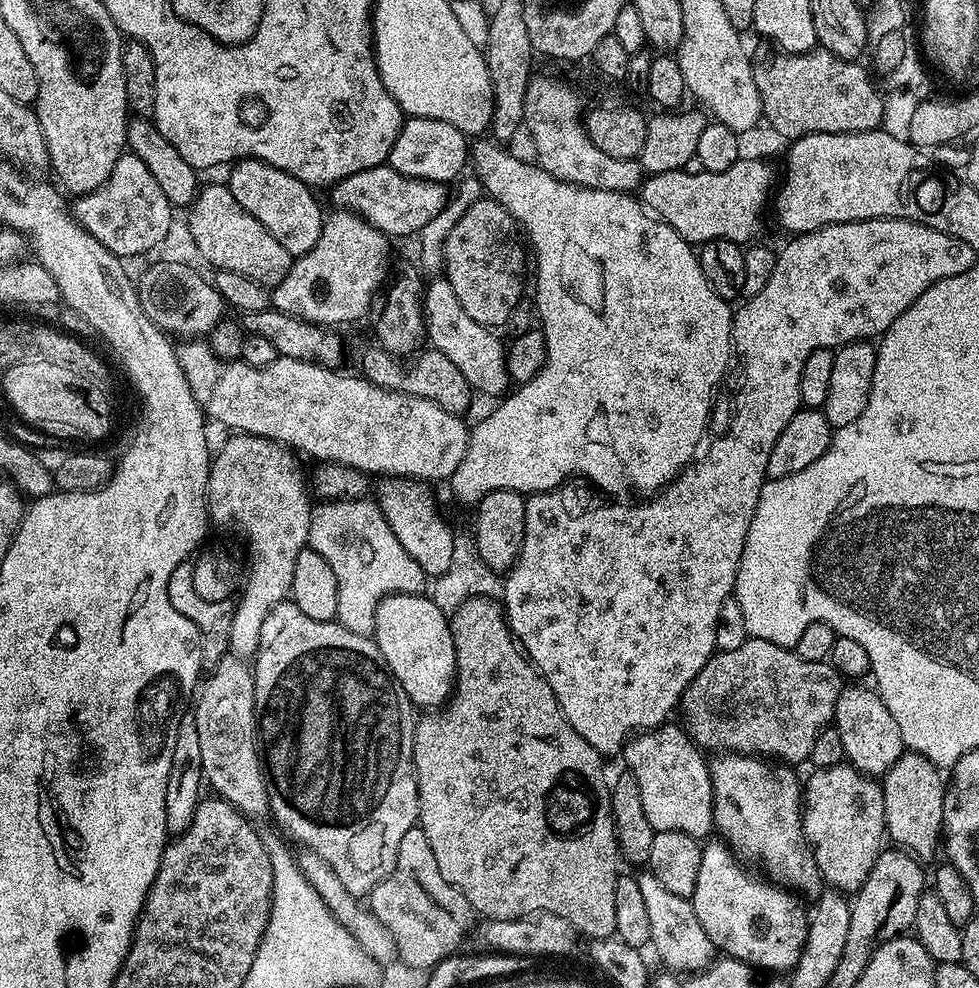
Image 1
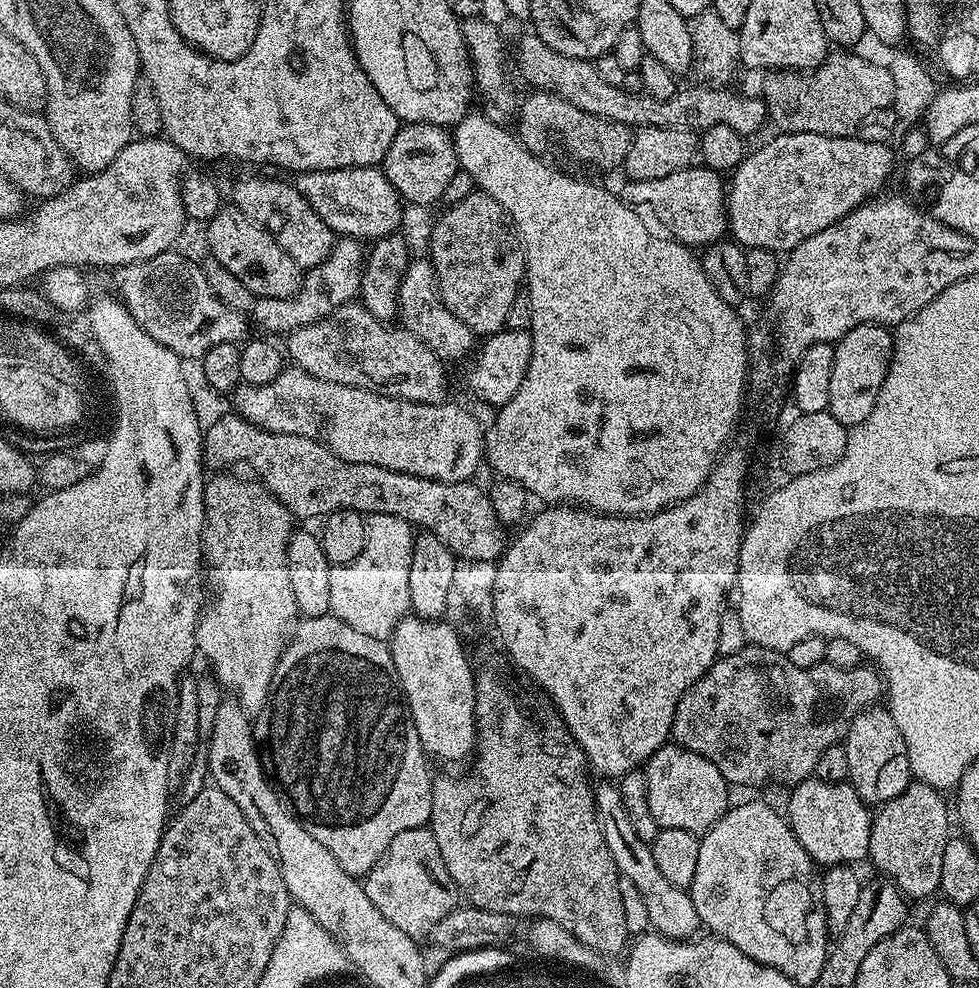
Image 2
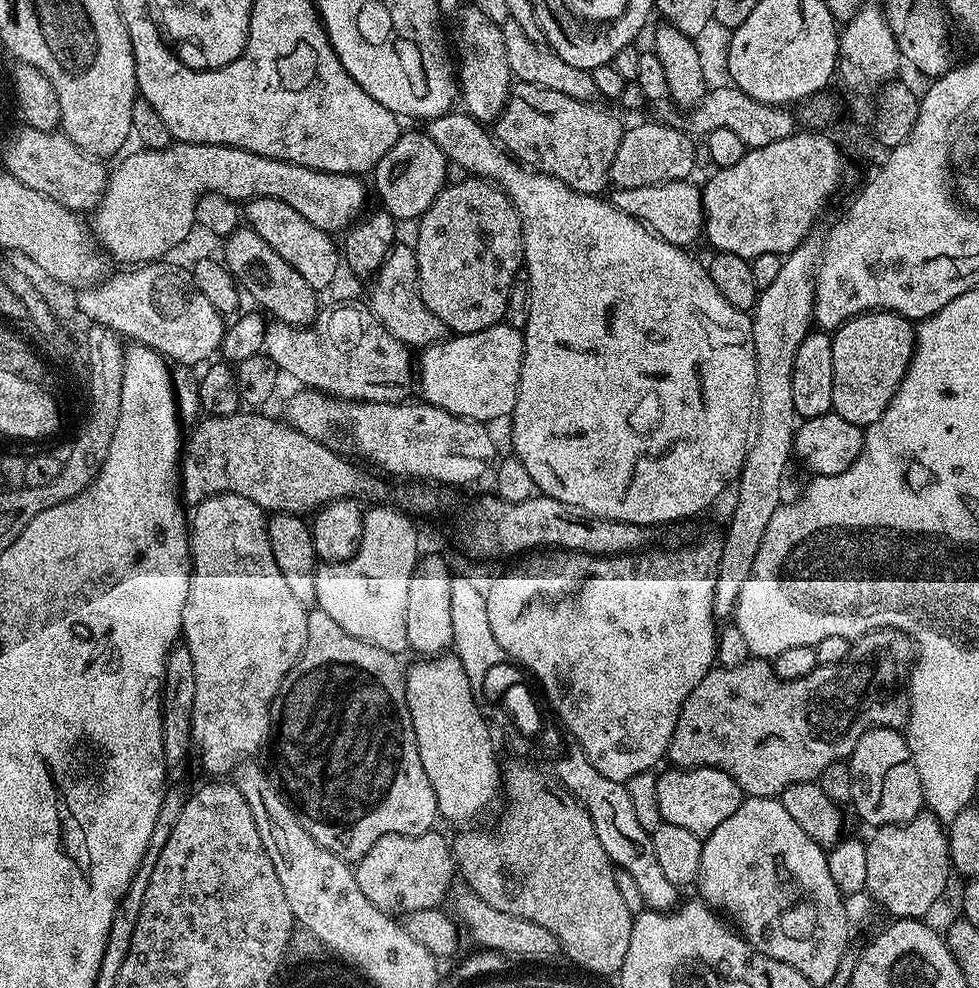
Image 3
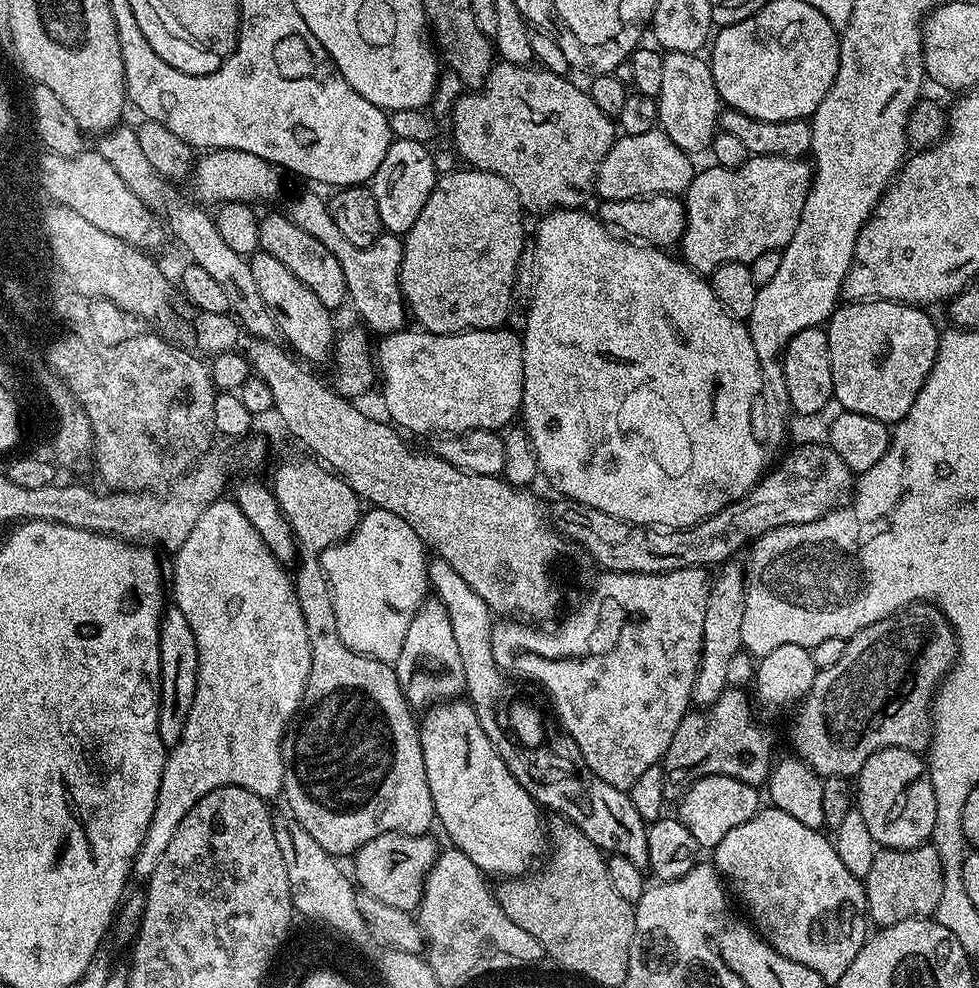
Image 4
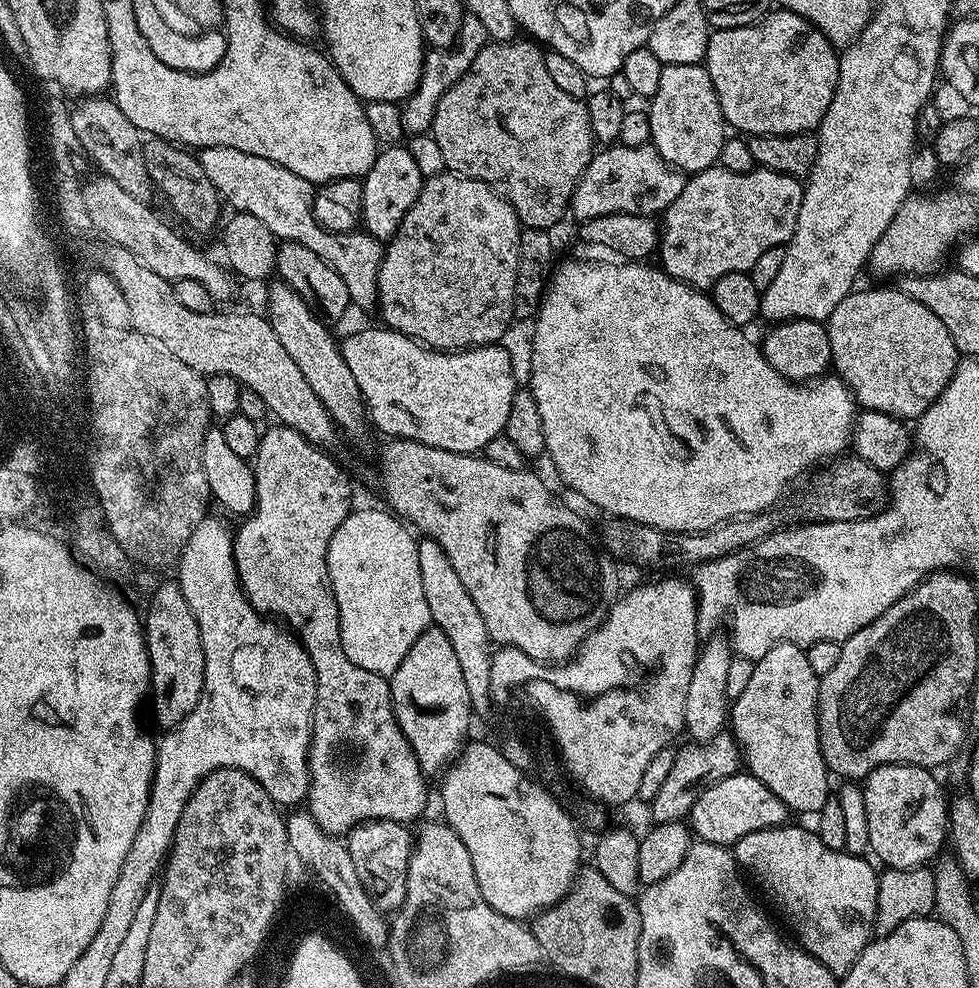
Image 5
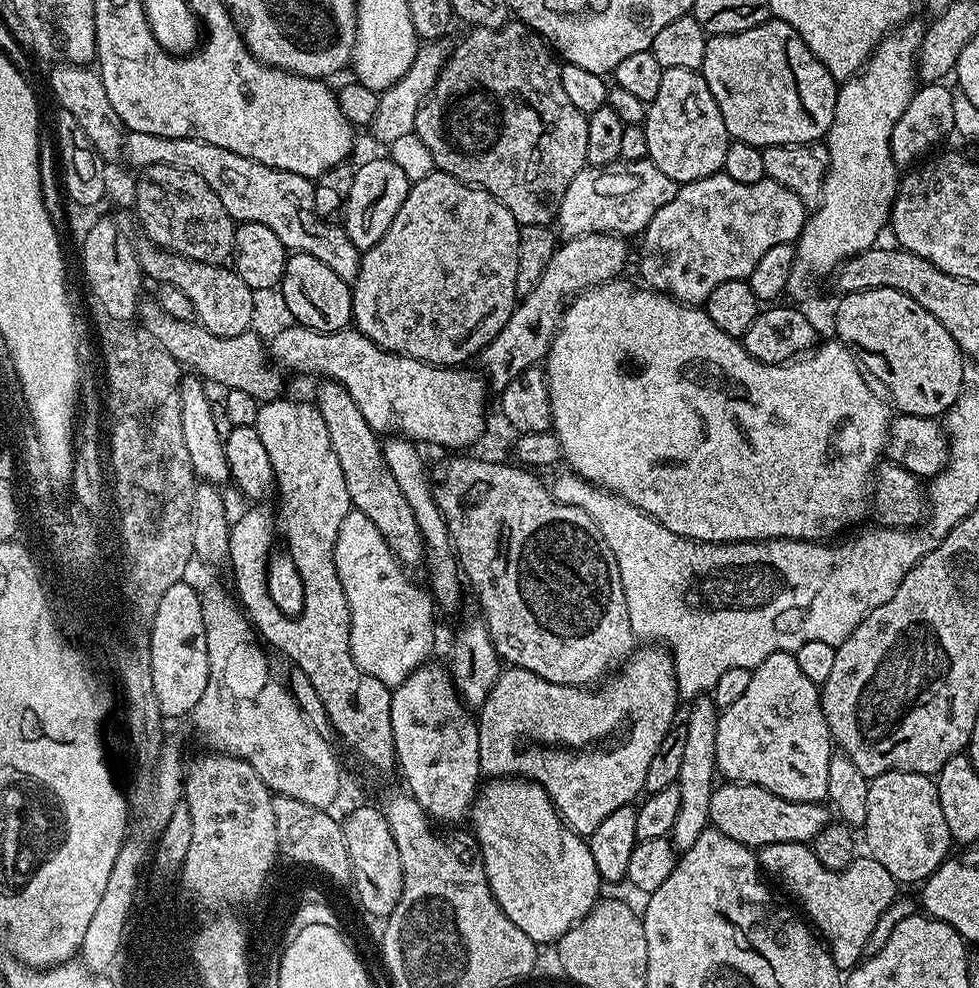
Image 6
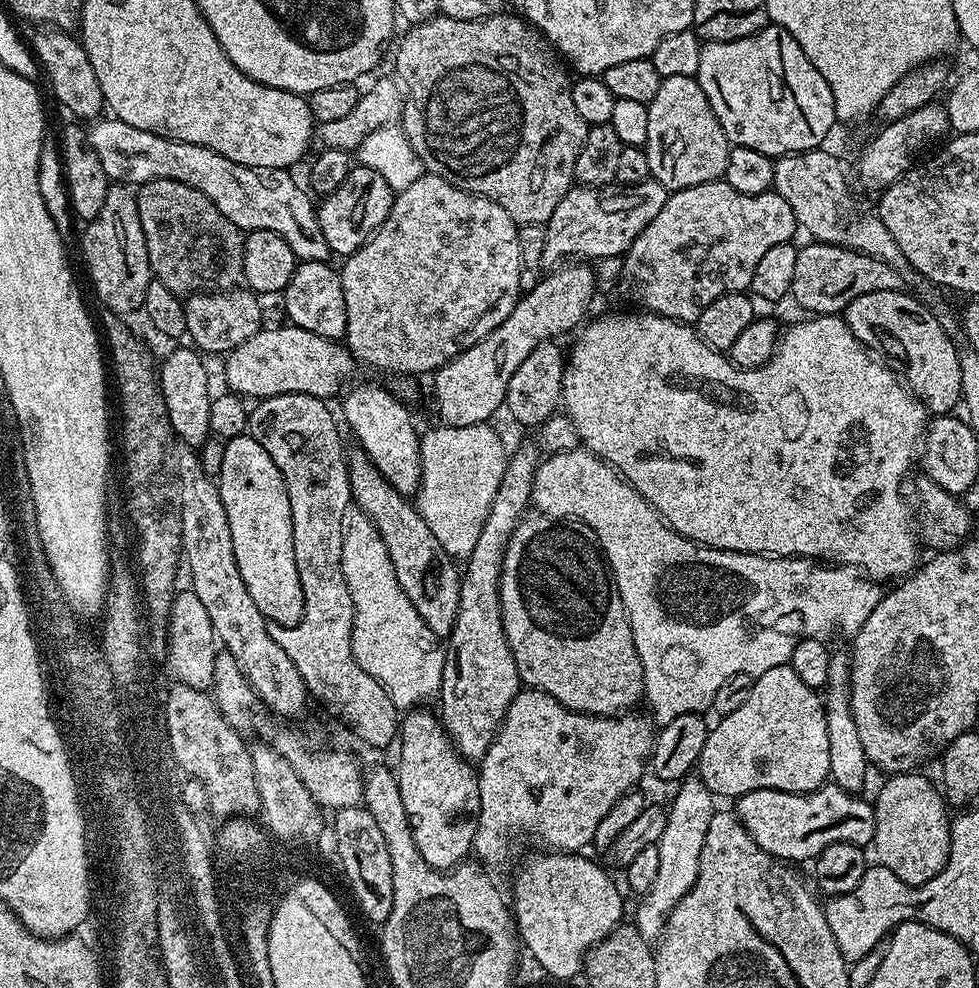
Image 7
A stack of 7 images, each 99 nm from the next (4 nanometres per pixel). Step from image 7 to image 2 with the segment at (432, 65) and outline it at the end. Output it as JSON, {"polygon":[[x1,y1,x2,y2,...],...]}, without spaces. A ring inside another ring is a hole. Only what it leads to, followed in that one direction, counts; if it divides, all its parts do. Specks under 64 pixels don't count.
{"polygon":[[532,90,527,94,529,96,525,100,523,97,518,104,518,139,525,148,537,154,544,154,551,140,560,139,565,150,574,159,581,160,592,168,619,169,623,165,626,150,630,150,634,135,633,129,627,124,598,118,598,114,586,114,586,110,578,110,578,106,570,106,570,102,549,92]]}

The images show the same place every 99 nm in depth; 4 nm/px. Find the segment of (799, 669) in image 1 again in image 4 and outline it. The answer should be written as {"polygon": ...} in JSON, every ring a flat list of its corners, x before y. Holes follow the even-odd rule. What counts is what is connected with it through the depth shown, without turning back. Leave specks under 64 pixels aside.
{"polygon":[[909,604,900,612,895,612,894,615,887,616,886,619,874,622,870,626,860,629,859,632,855,632,853,636,848,637,845,643,842,659,834,666,817,671,814,686,810,686,810,690,795,709,796,717,792,720,793,749,791,748,791,751,804,763,809,764,813,772,821,778,826,776,855,778,862,770,862,766,866,766,866,758,870,758,870,754,883,748,905,748,911,752,923,753,932,743,932,702,936,689,939,688,940,681,952,671,956,663,957,651,956,631,952,629,952,623,933,604],[729,686,713,704,703,710,690,710,678,722,674,738,666,750,662,767,669,797,676,798,693,780,704,776,729,776,757,786,763,785,772,770,772,740,768,732,752,717,753,701,743,687]]}

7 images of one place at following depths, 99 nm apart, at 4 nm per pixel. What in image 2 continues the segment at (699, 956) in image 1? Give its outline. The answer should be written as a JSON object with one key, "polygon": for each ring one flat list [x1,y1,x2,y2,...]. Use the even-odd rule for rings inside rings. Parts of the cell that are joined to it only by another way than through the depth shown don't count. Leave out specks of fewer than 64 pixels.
{"polygon":[[612,782,600,783,594,788,596,815,600,817,600,829,604,832,606,846,620,875,630,878,630,882,634,882,638,889,638,894,642,894,642,902,646,902,646,911,650,914,651,927,659,935,668,936,671,940,695,937,701,931,702,925,698,918,698,910,694,910,691,891,674,886,658,871,649,841,638,838,638,832,630,822,630,814,626,814,626,806,622,806,619,787]]}

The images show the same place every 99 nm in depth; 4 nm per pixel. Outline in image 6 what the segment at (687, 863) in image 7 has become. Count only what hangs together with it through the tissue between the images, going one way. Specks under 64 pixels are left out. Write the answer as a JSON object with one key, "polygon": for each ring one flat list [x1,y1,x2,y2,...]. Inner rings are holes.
{"polygon":[[705,694,691,701,688,712,688,721,683,721,682,727,686,730,686,747,682,753,682,770,678,787,680,790,680,805,678,818,674,822,670,839,677,849,683,850,694,846,698,834,703,828,709,827,710,798,714,781,717,779,716,755,714,754,714,738,716,737,716,717,718,709,711,695]]}

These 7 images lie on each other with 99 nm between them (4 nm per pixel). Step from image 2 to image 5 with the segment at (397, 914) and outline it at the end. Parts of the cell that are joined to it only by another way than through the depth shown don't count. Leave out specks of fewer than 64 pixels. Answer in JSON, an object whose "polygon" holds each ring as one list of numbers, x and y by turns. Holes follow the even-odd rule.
{"polygon":[[369,820,367,824,360,824,347,833,346,843,350,850,350,858,354,861,354,867,358,870,358,882,370,894,370,898,376,903,376,907,385,914,395,913,402,906,406,898,406,882,410,870,410,858,412,857,413,833,408,833,409,825,398,820]]}

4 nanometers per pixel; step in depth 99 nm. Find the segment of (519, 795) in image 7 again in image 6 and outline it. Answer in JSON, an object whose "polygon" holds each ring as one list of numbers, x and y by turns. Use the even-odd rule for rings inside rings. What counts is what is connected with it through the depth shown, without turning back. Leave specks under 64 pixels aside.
{"polygon":[[660,646,637,647,632,655,620,665,615,675,605,679,596,687,555,684,554,682,546,682,546,678,538,678,538,674,530,674,530,670,511,666,505,667,499,678,494,682,486,702,478,709,476,729,478,730,478,754,480,755,481,773,488,778,523,778,540,784,546,790,548,797,556,803,556,808,560,811,564,823,579,836,587,838,591,832,598,830,602,818,614,814,614,810,618,810,618,806,632,804,635,801,635,796,638,795,637,797,639,797,644,792,646,770,650,766,650,761,654,759,654,750,658,750,658,742,662,742,662,738,666,738,666,734,677,723,676,700,679,701,680,699,681,694,676,689,676,671,674,670,672,653]]}

